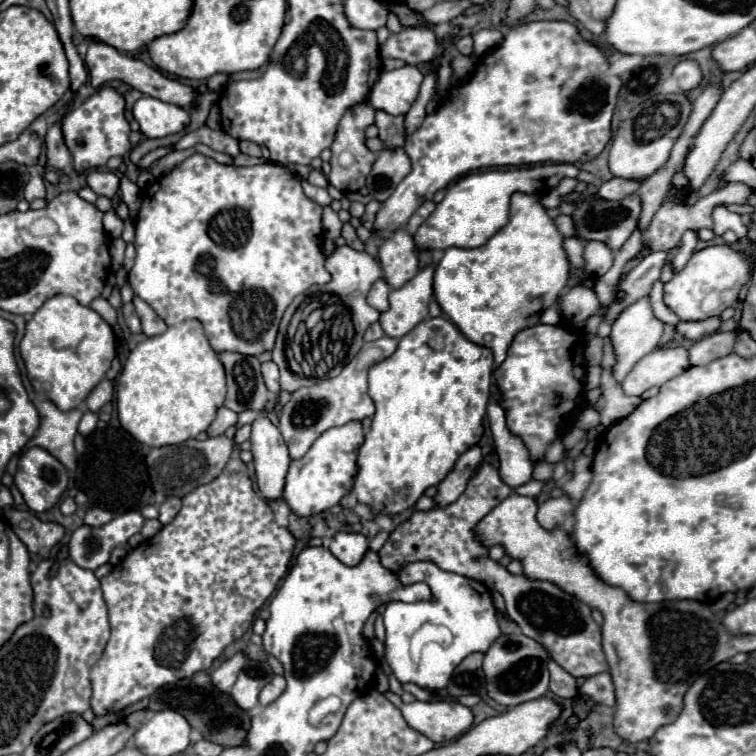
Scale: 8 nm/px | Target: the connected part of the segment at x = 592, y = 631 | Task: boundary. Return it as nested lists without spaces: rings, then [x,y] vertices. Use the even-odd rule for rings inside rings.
[[[488,462],[482,464],[478,474],[468,480],[466,490],[456,502],[438,510],[414,512],[410,520],[402,522],[390,534],[388,542],[378,552],[382,566],[392,572],[398,572],[410,562],[432,560],[446,572],[456,572],[480,580],[504,596],[508,616],[520,626],[522,634],[544,644],[550,650],[552,660],[558,662],[574,678],[594,676],[608,670],[608,662],[602,656],[600,626],[592,620],[590,608],[586,604],[578,602],[576,598],[570,598],[566,592],[562,592],[550,582],[532,582],[524,576],[512,576],[498,562],[490,560],[486,556],[488,550],[480,542],[476,542],[472,534],[474,524],[510,494],[512,488],[508,488],[500,480],[498,470],[492,468]]]

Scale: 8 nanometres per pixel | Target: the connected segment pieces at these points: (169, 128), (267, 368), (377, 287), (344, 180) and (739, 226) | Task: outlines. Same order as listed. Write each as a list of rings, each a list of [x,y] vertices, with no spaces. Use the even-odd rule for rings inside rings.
[[[142,96],[134,104],[132,112],[140,124],[140,132],[148,138],[164,138],[184,130],[190,124],[190,114],[186,108],[162,102],[152,96]]]
[[[272,360],[262,364],[262,376],[264,376],[264,382],[266,382],[270,392],[274,392],[274,394],[280,392],[280,382],[278,382],[280,374],[278,374],[278,368],[276,368],[276,364]]]
[[[380,278],[380,280],[376,280],[376,282],[372,284],[366,300],[368,300],[368,304],[370,304],[372,308],[384,312],[384,310],[388,310],[388,294],[390,294],[390,286],[386,284],[384,278]]]
[[[364,102],[364,104],[356,104],[356,108],[350,108],[340,124],[338,124],[338,130],[336,130],[336,136],[334,136],[334,142],[330,146],[332,150],[332,158],[330,158],[330,166],[332,166],[332,172],[328,174],[328,180],[334,188],[338,188],[340,192],[348,194],[348,192],[356,192],[364,186],[364,180],[376,160],[376,154],[368,150],[366,146],[366,128],[374,124],[374,108],[370,102]],[[342,156],[348,156],[342,160]]]
[[[716,206],[713,214],[713,232],[716,236],[722,236],[726,230],[734,230],[738,238],[744,238],[748,228],[742,224],[742,218],[736,212],[730,212],[726,206]]]

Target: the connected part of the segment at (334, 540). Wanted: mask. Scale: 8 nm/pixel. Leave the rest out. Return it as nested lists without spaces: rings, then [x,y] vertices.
[[[336,532],[330,538],[328,550],[344,564],[356,566],[368,552],[368,538],[358,532]]]

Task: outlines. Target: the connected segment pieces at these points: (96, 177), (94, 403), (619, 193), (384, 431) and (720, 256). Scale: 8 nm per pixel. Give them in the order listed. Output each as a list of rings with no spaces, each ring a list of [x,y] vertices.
[[[92,172],[88,174],[88,186],[100,194],[100,196],[108,196],[112,198],[116,192],[118,192],[118,186],[120,186],[120,178],[118,174],[114,172]]]
[[[104,378],[104,380],[88,394],[88,398],[86,398],[88,410],[98,412],[106,402],[112,400],[112,394],[114,394],[114,382],[108,380],[108,378]]]
[[[612,178],[608,182],[604,182],[598,192],[594,196],[600,196],[602,200],[622,200],[624,196],[628,194],[634,194],[638,190],[640,182],[634,182],[634,180],[622,180],[622,178]]]
[[[446,316],[428,318],[416,324],[400,338],[396,352],[376,362],[370,372],[370,398],[376,404],[370,430],[358,452],[358,476],[354,492],[358,502],[372,506],[376,514],[402,514],[410,510],[428,486],[436,486],[470,446],[482,436],[482,418],[486,414],[492,388],[492,350],[468,340]]]
[[[728,244],[694,252],[684,270],[674,274],[674,278],[664,284],[664,302],[682,320],[704,320],[710,316],[720,316],[728,306],[734,306],[742,286],[750,280],[750,260],[752,256],[738,252]]]

